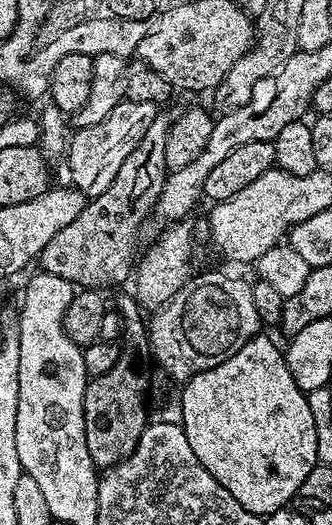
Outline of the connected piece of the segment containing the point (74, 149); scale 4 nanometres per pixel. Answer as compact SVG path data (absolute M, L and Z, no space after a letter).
M124 101L105 117L105 121L97 121L97 125L78 128L70 136L69 150L66 152L67 167L71 170L70 186L80 191L87 199L95 199L109 185L113 185L113 177L117 177L117 169L121 169L125 157L133 153L137 141L145 137L145 129L153 125L153 117L157 110L154 103L132 103Z

